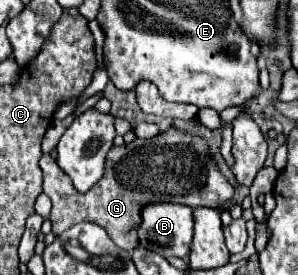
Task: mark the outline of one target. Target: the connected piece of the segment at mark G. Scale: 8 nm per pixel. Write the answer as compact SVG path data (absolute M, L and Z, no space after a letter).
M173 127L153 139L135 139L129 145L111 147L107 153L107 169L103 179L99 179L99 183L83 195L75 191L71 179L61 171L51 155L43 153L39 167L43 171L43 191L53 203L49 219L55 235L61 235L75 223L91 221L103 227L115 245L125 251L133 251L139 245L137 227L141 225L141 207L145 203L167 201L187 205L191 209L221 209L233 197L233 187L209 159L205 141Z

